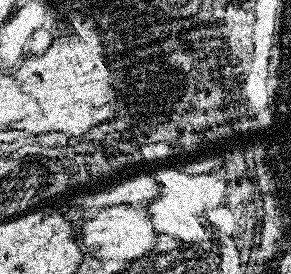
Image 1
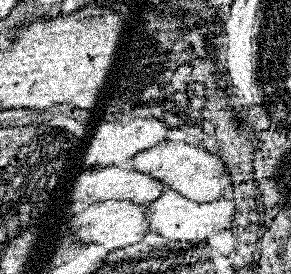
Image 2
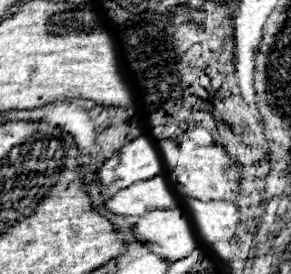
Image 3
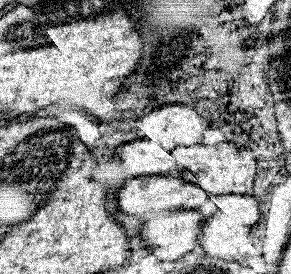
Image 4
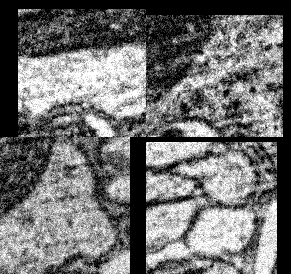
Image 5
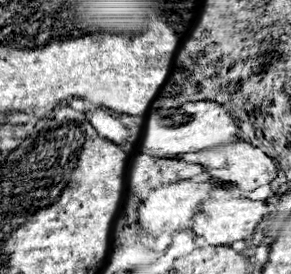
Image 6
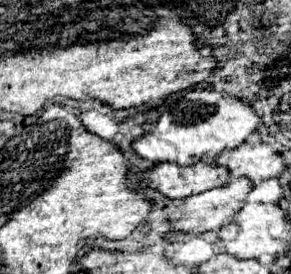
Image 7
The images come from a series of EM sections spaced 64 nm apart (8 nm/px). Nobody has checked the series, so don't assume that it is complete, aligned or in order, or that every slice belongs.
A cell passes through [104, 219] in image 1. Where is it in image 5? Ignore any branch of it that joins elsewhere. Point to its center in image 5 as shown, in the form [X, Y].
[154, 227]

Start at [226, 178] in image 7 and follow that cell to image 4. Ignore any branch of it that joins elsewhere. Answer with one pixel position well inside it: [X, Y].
[144, 195]

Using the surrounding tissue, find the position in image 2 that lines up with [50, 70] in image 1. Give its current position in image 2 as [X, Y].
[58, 48]

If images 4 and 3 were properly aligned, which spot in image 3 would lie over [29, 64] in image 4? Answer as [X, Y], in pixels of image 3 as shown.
[38, 57]

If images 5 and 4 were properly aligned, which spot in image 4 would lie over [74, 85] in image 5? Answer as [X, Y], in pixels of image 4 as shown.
[65, 86]

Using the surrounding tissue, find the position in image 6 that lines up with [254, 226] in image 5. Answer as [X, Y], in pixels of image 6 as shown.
[259, 215]

